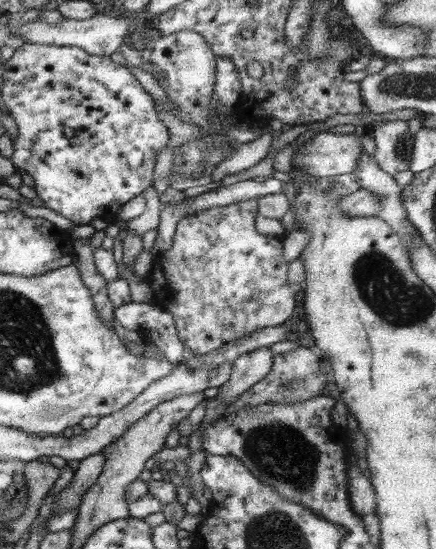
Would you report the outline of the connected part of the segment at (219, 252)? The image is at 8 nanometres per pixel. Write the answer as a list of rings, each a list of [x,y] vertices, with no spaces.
[[[257,200],[212,206],[182,218],[170,248],[155,259],[153,270],[145,278],[153,290],[153,303],[174,316],[177,336],[190,348],[189,352],[206,354],[258,330],[283,325],[296,308],[294,290],[288,283],[288,264],[282,257],[282,236],[258,232]]]

